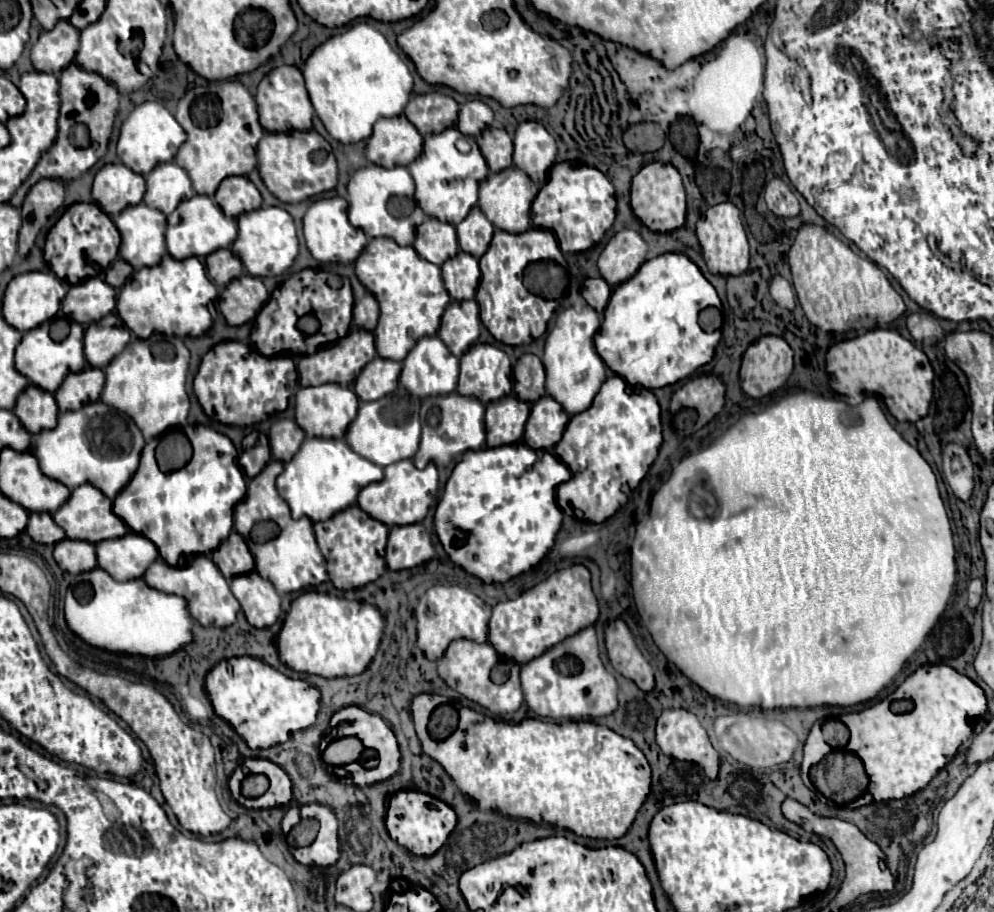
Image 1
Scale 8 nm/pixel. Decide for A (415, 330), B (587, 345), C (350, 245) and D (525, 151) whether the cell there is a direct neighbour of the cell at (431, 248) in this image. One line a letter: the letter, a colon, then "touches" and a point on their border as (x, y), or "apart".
A: touches (424, 258)
B: apart
C: apart
D: apart

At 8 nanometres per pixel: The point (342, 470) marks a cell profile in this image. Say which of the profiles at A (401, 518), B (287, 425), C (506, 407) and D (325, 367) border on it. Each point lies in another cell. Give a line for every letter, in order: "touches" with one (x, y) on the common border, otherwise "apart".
A: touches (369, 484)
B: touches (296, 451)
C: apart
D: apart

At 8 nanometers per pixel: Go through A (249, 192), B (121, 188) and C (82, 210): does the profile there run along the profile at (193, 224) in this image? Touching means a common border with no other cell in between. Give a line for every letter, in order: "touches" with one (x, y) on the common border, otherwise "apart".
A: touches (222, 209)
B: apart
C: apart

